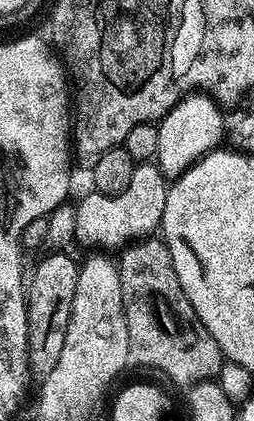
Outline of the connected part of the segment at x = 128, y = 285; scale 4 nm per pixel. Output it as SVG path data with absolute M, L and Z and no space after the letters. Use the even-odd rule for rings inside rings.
M141 236L127 243L119 254L122 304L126 312L128 348L131 357L135 361L137 358L144 366L153 366L154 369L161 370L170 381L177 382L181 388L187 388L193 382L215 379L226 359L218 348L214 336L206 332L206 324L198 320L198 312L194 312L194 304L186 300L186 292L182 292L182 284L178 284L178 272L174 272L174 260L170 260L170 252L163 237Z

